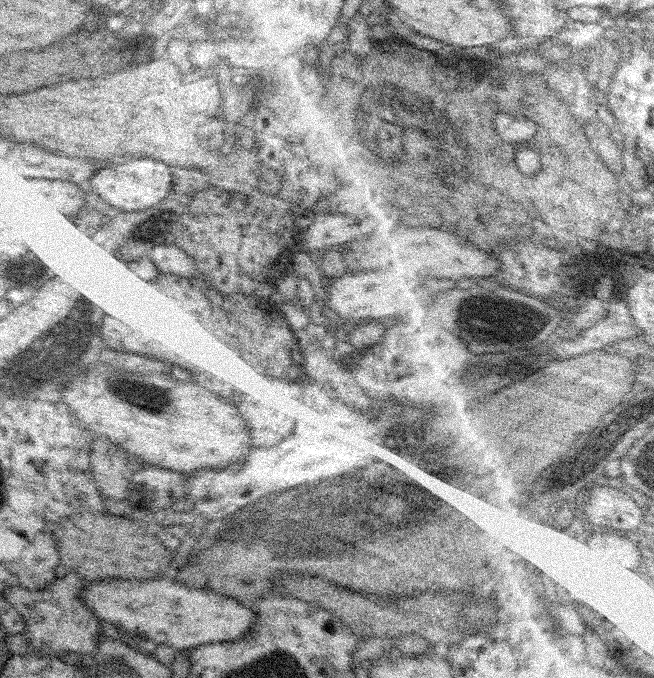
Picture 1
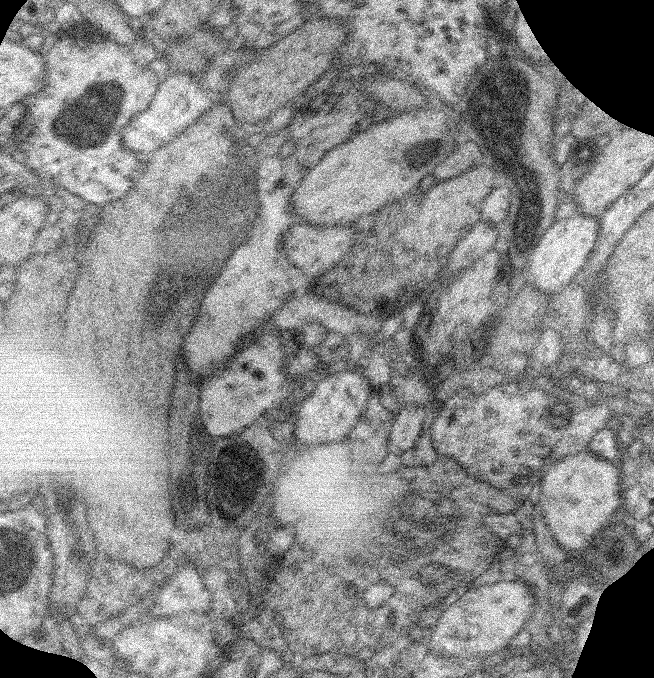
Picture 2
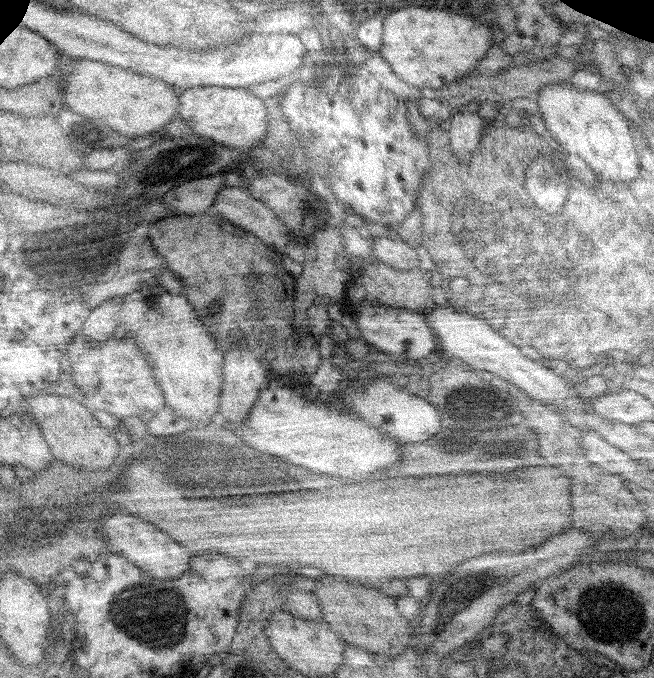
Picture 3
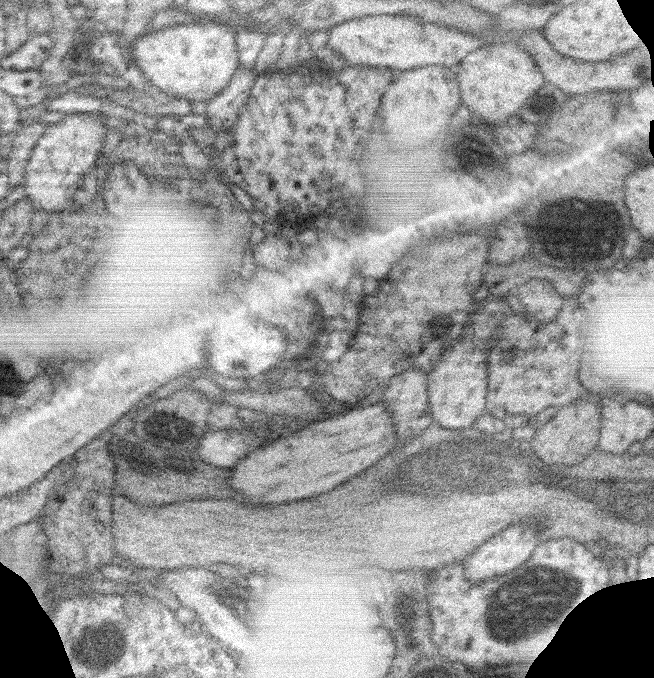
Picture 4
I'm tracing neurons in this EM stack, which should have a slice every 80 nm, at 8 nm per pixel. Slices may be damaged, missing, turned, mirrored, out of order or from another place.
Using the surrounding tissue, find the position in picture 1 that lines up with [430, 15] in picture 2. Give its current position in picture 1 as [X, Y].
[22, 473]

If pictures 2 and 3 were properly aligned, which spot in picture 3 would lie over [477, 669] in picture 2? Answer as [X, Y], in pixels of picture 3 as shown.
[631, 115]

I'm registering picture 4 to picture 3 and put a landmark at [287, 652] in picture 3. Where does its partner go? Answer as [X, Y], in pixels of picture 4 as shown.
[385, 663]

